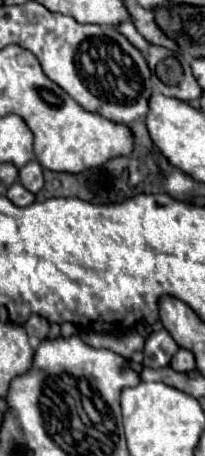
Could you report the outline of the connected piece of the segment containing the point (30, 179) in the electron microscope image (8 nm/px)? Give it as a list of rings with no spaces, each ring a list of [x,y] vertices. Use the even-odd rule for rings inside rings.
[[[30,161],[24,167],[18,169],[18,181],[32,193],[38,193],[44,185],[44,177],[42,177],[42,167],[38,161]]]

